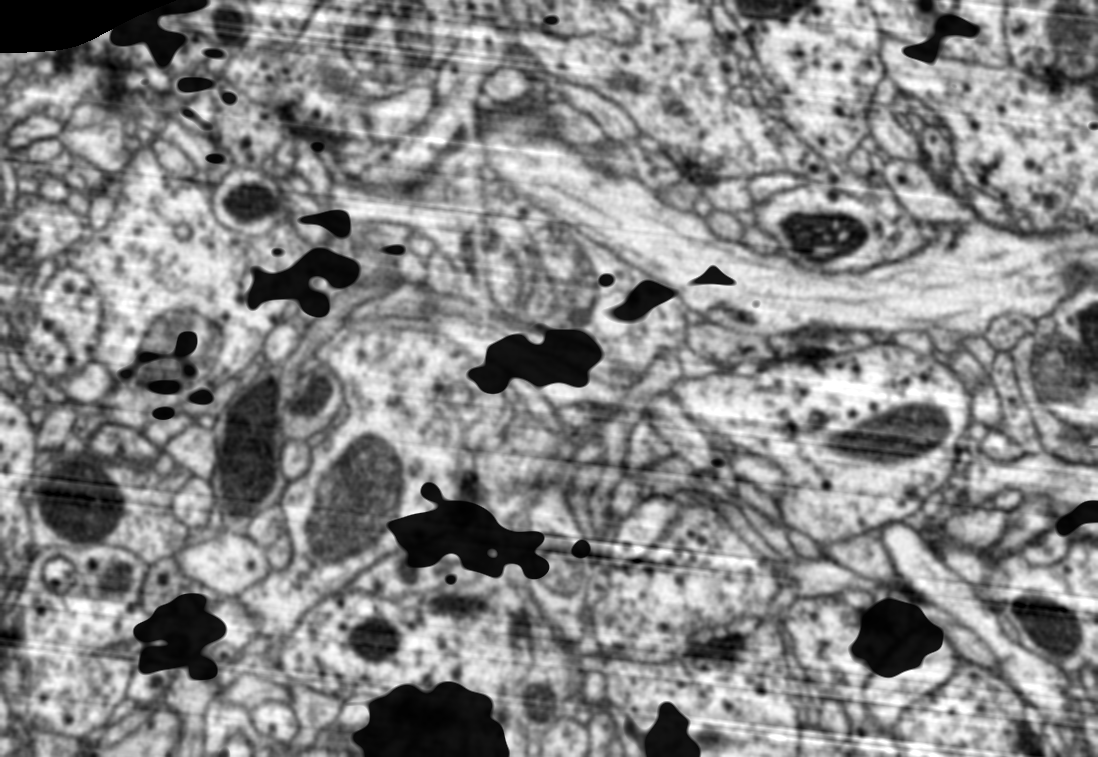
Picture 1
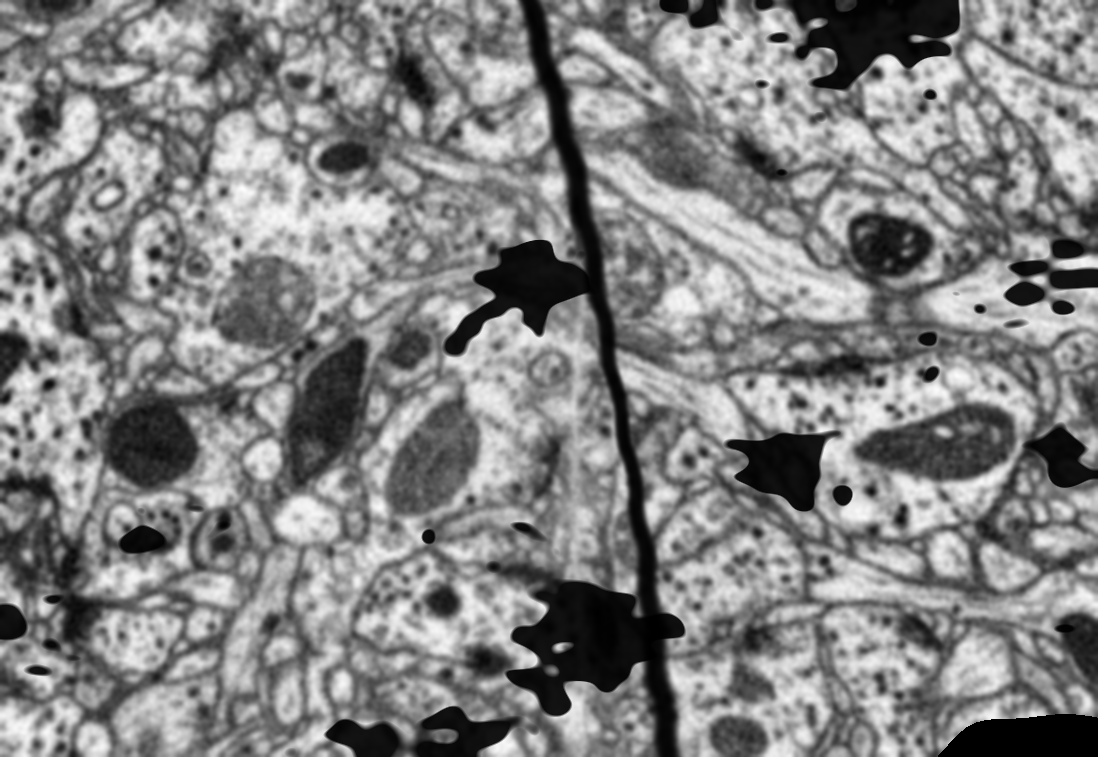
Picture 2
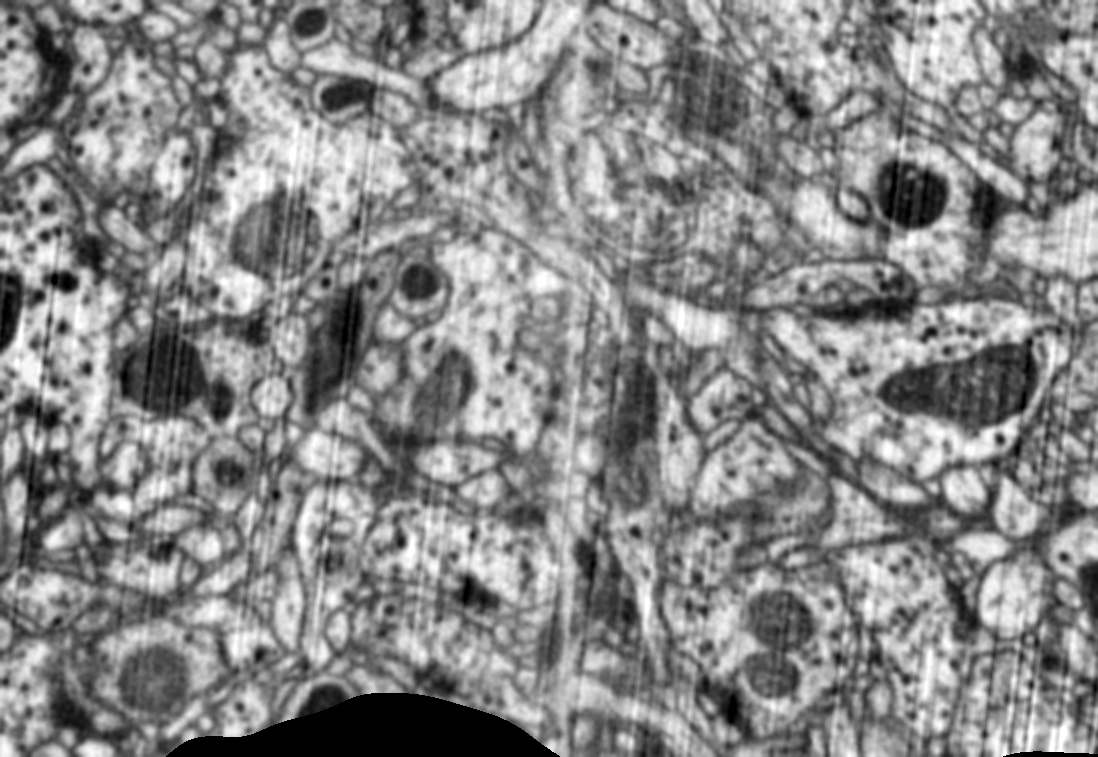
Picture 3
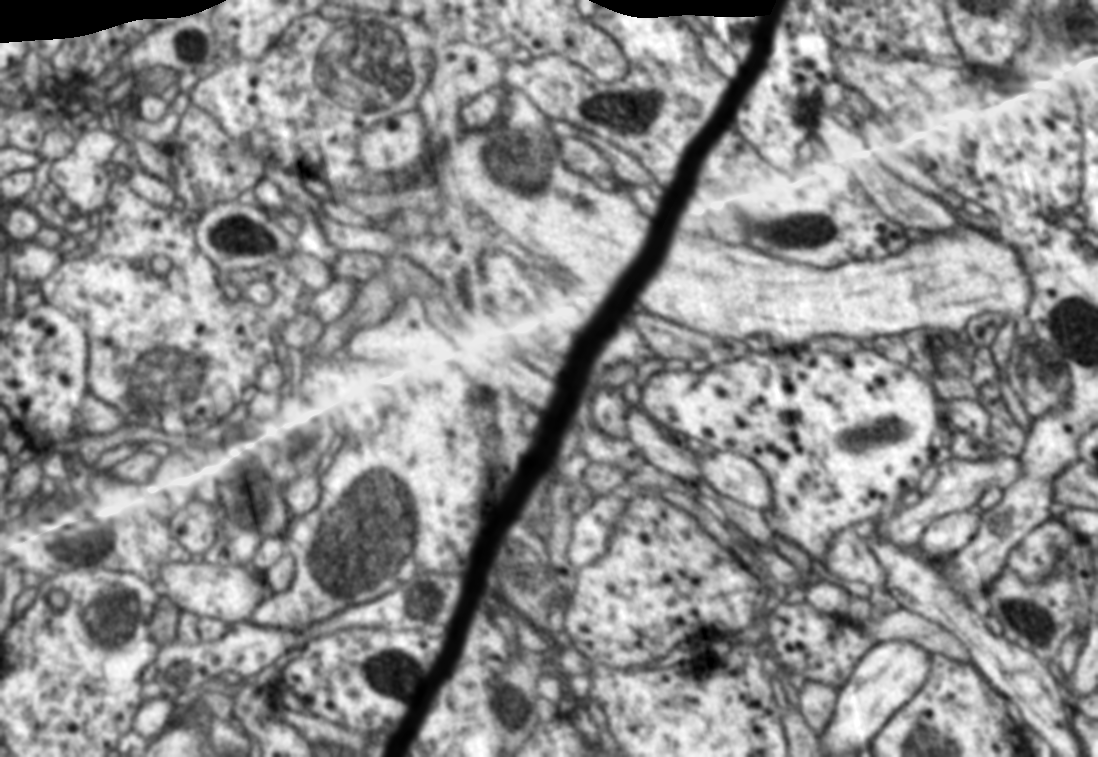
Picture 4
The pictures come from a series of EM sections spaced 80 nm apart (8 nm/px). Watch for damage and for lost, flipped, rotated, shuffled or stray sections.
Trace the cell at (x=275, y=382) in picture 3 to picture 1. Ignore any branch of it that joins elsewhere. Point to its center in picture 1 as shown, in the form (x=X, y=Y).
(x=191, y=505)

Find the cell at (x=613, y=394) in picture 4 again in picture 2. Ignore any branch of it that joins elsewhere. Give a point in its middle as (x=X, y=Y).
(x=694, y=456)

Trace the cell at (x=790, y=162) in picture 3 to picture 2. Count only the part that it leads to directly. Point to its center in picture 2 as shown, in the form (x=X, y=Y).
(x=786, y=220)

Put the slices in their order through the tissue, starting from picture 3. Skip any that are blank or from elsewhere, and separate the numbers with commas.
3, 2, 1, 4

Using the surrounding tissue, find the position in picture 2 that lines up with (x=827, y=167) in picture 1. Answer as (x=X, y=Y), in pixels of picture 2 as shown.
(x=907, y=172)

